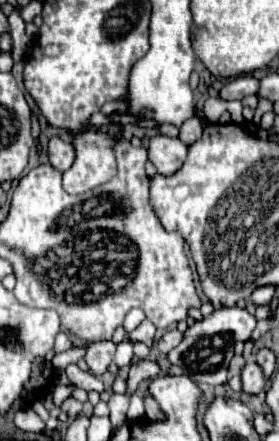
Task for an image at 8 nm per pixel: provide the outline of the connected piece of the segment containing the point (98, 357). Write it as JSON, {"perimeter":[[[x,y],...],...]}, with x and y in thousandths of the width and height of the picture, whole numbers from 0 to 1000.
{"perimeter":[[[358,773],[358,778],[315,782],[315,800],[301,814],[308,814],[323,841],[337,850],[373,850],[387,841],[394,823],[409,819],[409,796],[416,796],[416,782],[401,773]]]}

